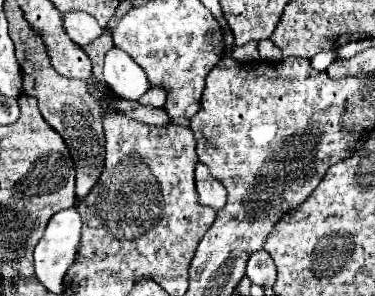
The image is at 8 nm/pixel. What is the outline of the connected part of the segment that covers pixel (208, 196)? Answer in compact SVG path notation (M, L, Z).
M198 162L196 166L196 188L198 188L200 202L204 206L212 206L216 211L225 206L227 190L224 190L224 186L216 178L212 178L210 170L202 162Z

